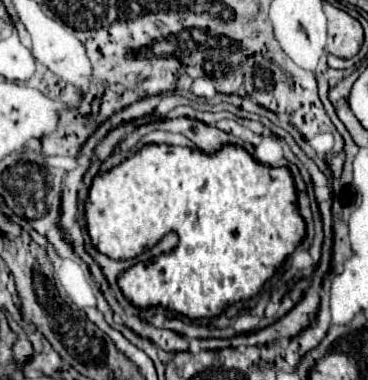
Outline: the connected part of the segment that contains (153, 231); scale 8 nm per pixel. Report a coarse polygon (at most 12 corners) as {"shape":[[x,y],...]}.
{"shape":[[147,144],[93,178],[137,308],[213,318],[305,236],[287,168]]}

